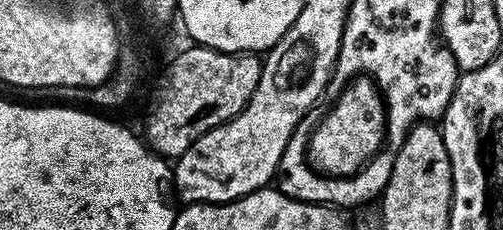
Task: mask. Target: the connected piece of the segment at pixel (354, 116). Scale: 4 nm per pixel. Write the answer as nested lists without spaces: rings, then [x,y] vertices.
[[[362,63],[362,69],[354,69],[340,88],[324,91],[322,105],[328,110],[321,113],[317,123],[312,117],[305,117],[294,129],[280,159],[280,169],[310,167],[328,173],[328,179],[344,181],[353,179],[356,171],[362,170],[375,155],[387,156],[382,137],[389,137],[390,133],[382,133],[382,129],[388,129],[382,119],[382,107],[388,107],[388,91],[378,75]]]

